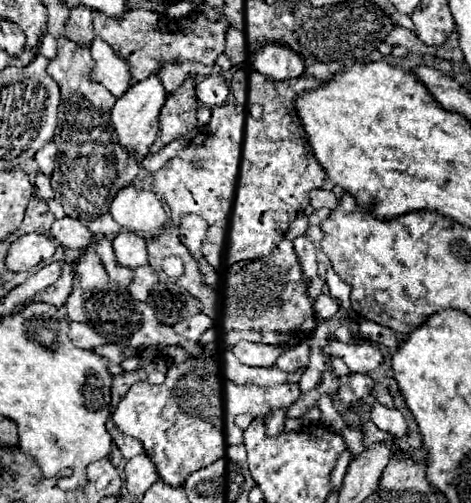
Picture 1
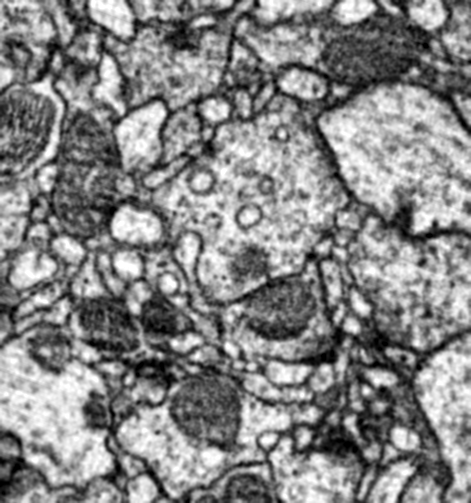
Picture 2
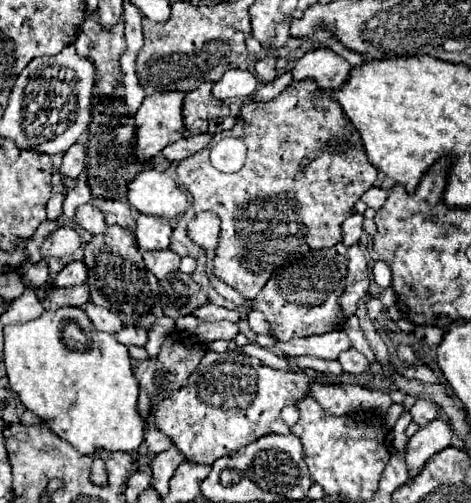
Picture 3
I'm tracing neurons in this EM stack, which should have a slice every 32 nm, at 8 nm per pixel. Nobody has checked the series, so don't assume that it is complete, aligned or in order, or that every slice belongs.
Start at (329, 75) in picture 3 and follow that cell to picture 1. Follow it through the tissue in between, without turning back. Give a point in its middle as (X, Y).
(278, 63)

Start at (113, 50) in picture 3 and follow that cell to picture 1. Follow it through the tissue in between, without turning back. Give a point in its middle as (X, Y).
(80, 28)

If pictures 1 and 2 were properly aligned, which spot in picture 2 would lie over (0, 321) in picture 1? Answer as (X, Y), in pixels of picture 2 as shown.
(6, 337)

